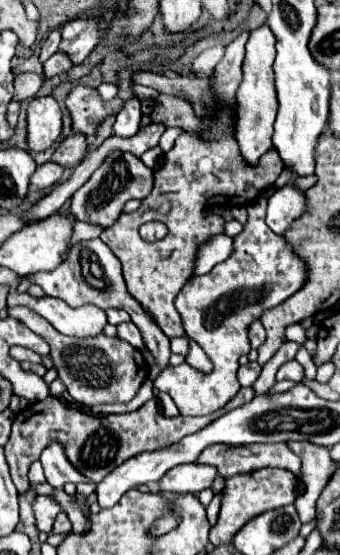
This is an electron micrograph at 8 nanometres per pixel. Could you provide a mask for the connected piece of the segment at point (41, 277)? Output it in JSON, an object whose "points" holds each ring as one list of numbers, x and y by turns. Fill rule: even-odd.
{"points":[[100,239,74,243,70,253,68,253,68,259,62,265,58,265,58,269,48,271,48,273,30,275,30,279,32,279,32,283,40,285,46,295,64,299,70,307,80,307,80,305,86,305,86,303,94,303,102,309,110,309,110,307,124,309,126,313,130,313,134,325,142,331,144,345,154,353,154,357,158,357,158,369,150,369,150,379,154,379,168,365,168,359,170,359,170,341,168,341,168,337,162,333,158,323,142,309,142,305,134,297,130,297,130,293,126,293,126,285,124,285,124,279,122,279,118,259,110,253,110,249,106,249,106,245]]}

